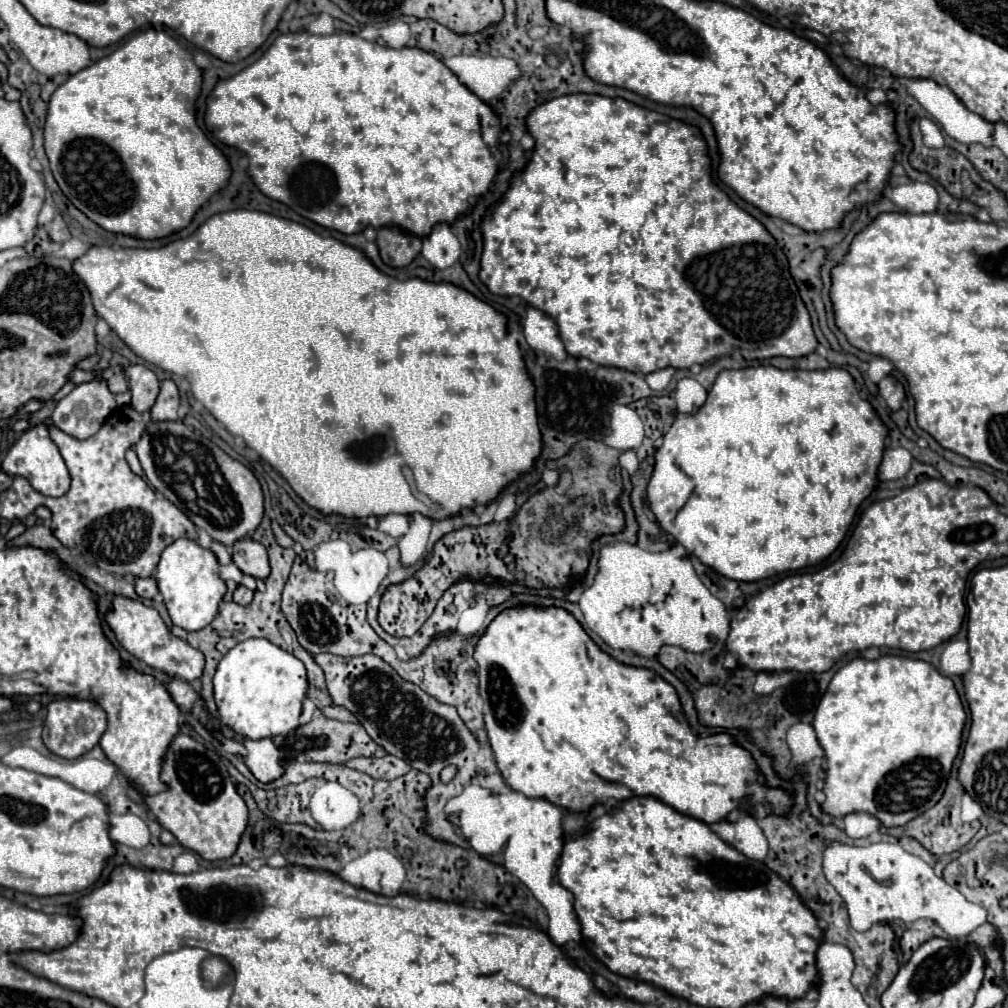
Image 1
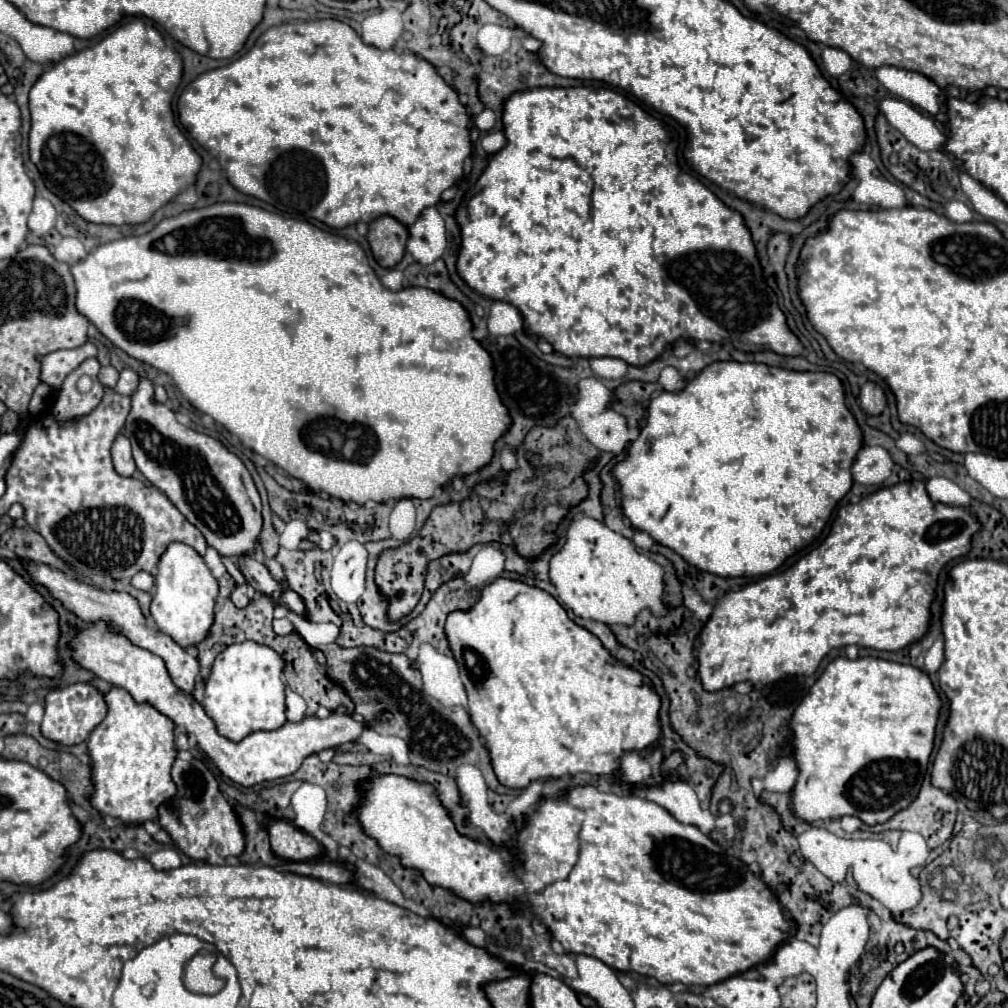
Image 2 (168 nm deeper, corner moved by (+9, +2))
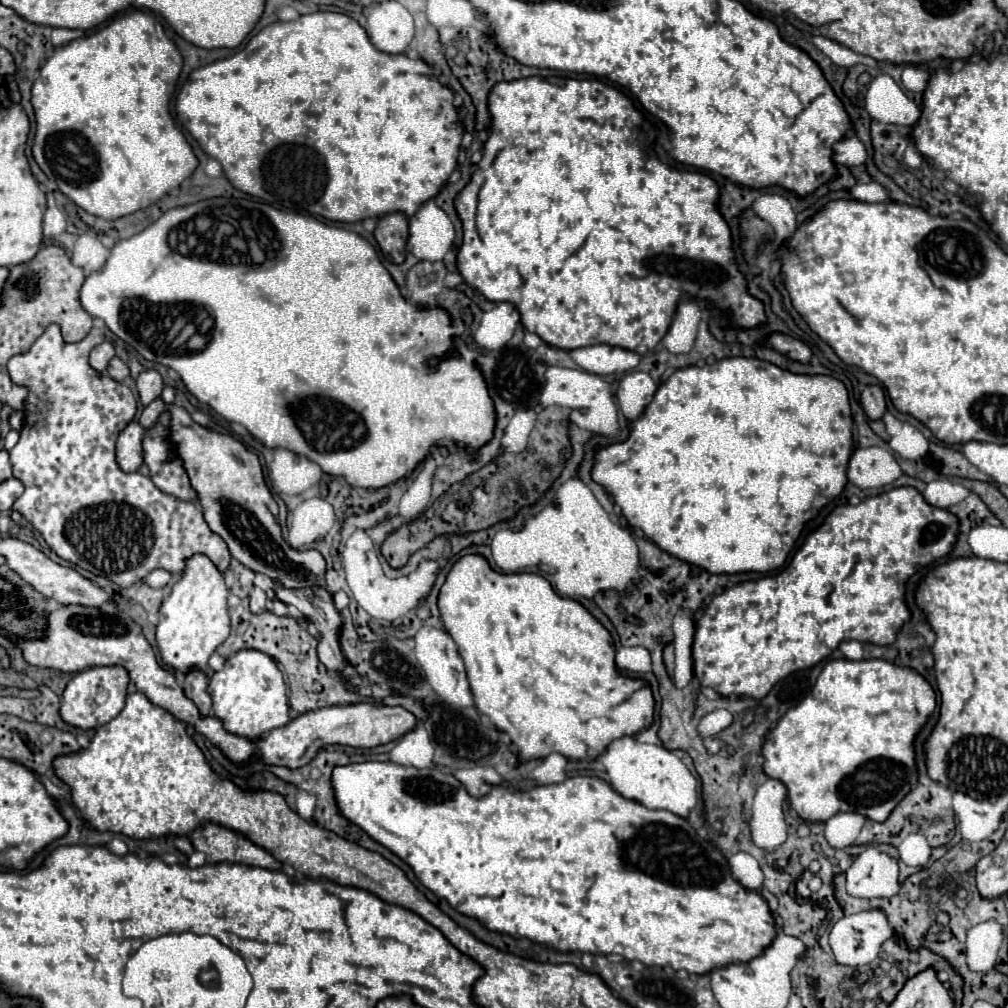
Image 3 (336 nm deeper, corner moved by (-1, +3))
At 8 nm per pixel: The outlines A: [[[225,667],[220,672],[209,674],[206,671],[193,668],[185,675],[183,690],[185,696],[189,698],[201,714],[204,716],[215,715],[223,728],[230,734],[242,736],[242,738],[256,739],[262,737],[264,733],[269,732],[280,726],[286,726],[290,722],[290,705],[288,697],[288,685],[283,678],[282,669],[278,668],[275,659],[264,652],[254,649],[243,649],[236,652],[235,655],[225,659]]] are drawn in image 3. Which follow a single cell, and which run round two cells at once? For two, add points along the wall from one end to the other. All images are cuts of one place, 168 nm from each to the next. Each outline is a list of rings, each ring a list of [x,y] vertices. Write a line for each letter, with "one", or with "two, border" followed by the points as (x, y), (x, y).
A: two, border (210, 675), (206, 690), (210, 695), (211, 713)

